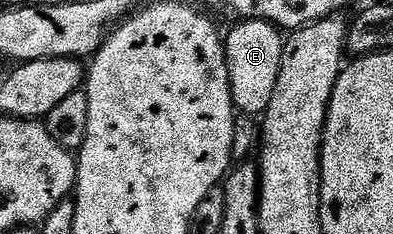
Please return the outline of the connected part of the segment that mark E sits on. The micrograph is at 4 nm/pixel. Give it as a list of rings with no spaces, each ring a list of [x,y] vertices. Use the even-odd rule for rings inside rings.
[[[242,20],[230,33],[225,33],[226,65],[232,90],[232,102],[243,116],[261,117],[276,94],[276,78],[280,78],[280,62],[284,36],[266,20]]]

